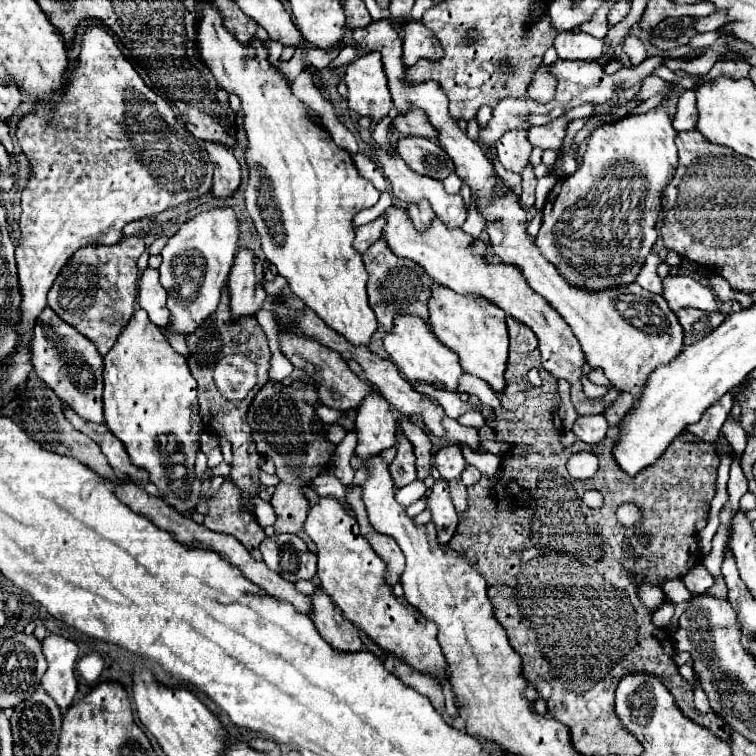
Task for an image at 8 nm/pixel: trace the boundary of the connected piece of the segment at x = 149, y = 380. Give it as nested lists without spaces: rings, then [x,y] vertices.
[[[142,308],[132,314],[128,324],[118,334],[116,344],[104,356],[104,418],[110,432],[126,444],[132,464],[138,464],[150,472],[150,482],[160,488],[164,500],[178,512],[192,512],[200,502],[202,484],[202,480],[194,474],[194,458],[200,452],[200,436],[204,434],[198,408],[198,388],[186,358],[168,344],[164,330],[150,322]]]

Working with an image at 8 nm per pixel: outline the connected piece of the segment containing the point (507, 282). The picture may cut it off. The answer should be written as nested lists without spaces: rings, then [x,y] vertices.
[[[390,206],[386,210],[386,226],[382,230],[382,236],[388,240],[390,250],[400,256],[400,258],[410,258],[414,262],[418,262],[438,284],[452,288],[454,292],[462,294],[462,296],[482,296],[484,300],[490,300],[494,306],[502,308],[506,314],[510,314],[512,318],[520,320],[522,324],[526,324],[538,338],[540,342],[540,354],[542,354],[542,366],[554,376],[554,378],[564,378],[570,382],[572,386],[572,404],[576,408],[576,412],[582,414],[602,414],[604,408],[614,402],[618,398],[618,390],[616,392],[606,392],[602,402],[590,402],[584,392],[582,392],[582,384],[580,384],[580,376],[582,376],[582,364],[584,364],[584,352],[576,340],[576,336],[570,332],[570,326],[562,320],[562,316],[558,316],[558,312],[554,312],[554,308],[550,308],[550,304],[538,296],[528,282],[524,280],[524,276],[520,274],[520,270],[512,264],[488,264],[482,256],[474,256],[468,246],[472,242],[472,236],[468,236],[466,232],[462,232],[460,228],[456,230],[448,230],[438,218],[432,222],[432,226],[418,234],[406,214],[406,210]]]

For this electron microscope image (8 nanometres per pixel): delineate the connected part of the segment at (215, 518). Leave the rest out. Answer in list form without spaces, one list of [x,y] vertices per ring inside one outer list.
[[[224,480],[218,492],[206,502],[208,514],[204,516],[204,526],[214,532],[228,532],[236,536],[256,560],[262,560],[260,542],[266,534],[250,512],[242,512],[242,496],[238,496],[238,488]]]

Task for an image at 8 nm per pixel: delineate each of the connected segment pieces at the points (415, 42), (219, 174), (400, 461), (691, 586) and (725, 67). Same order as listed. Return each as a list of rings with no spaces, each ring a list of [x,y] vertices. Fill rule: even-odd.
[[[410,20],[404,26],[402,42],[404,42],[402,44],[404,64],[414,64],[414,60],[420,60],[420,58],[436,60],[442,56],[442,48],[438,40],[432,36],[432,32],[428,32],[422,20]]]
[[[206,142],[206,152],[214,164],[214,186],[212,192],[220,198],[232,196],[234,190],[240,186],[242,174],[240,174],[240,164],[234,158],[232,150],[226,148],[224,144],[214,144]]]
[[[402,432],[396,434],[396,458],[390,464],[390,474],[392,480],[398,488],[410,484],[416,478],[416,464],[414,464],[414,450],[412,444],[406,440],[406,436]]]
[[[694,566],[694,568],[684,576],[684,584],[686,584],[686,588],[688,588],[694,596],[704,594],[704,592],[712,586],[712,582],[714,582],[714,578],[712,578],[712,574],[710,574],[704,566]]]
[[[716,62],[714,66],[712,66],[712,70],[704,76],[704,80],[708,82],[708,80],[714,80],[714,78],[718,78],[718,76],[726,76],[726,78],[734,78],[734,80],[738,80],[738,78],[746,78],[748,76],[748,72],[750,72],[750,64],[748,62]]]

